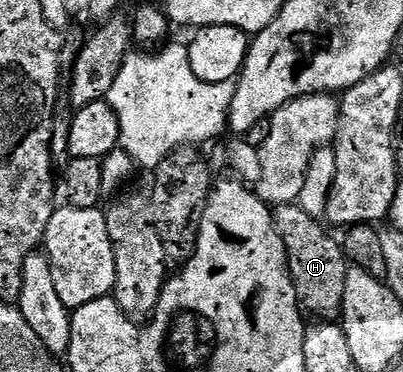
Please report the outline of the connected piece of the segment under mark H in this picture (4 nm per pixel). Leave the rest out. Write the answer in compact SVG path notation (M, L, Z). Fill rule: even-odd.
M280 205L273 210L274 230L286 248L286 264L298 296L299 306L314 319L334 319L339 316L344 299L344 283L348 258L343 246L326 234L327 226L317 216L305 214L301 207Z

